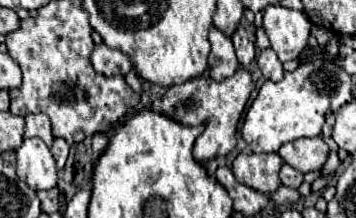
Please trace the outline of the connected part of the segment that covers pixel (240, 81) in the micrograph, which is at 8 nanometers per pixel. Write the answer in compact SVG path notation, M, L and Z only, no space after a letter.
M243 68L235 72L235 76L223 80L223 82L213 82L207 76L199 76L193 80L187 80L181 86L171 86L163 94L163 106L161 114L167 118L173 118L175 122L183 126L199 126L205 124L203 134L195 142L193 156L199 164L209 162L211 158L221 158L229 154L235 148L235 134L237 134L237 124L241 118L241 112L245 110L245 104L251 96L253 90L253 80L251 74Z

